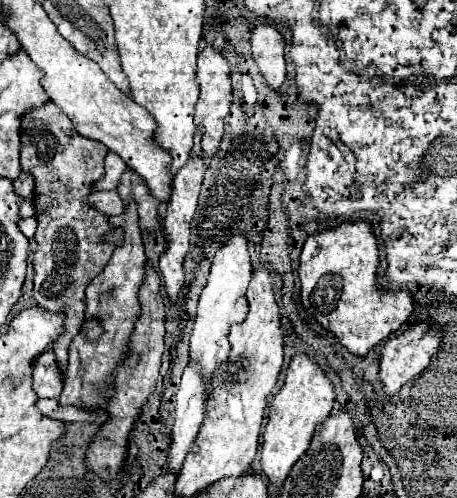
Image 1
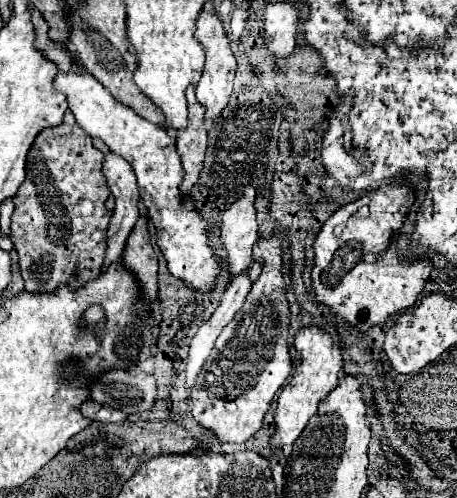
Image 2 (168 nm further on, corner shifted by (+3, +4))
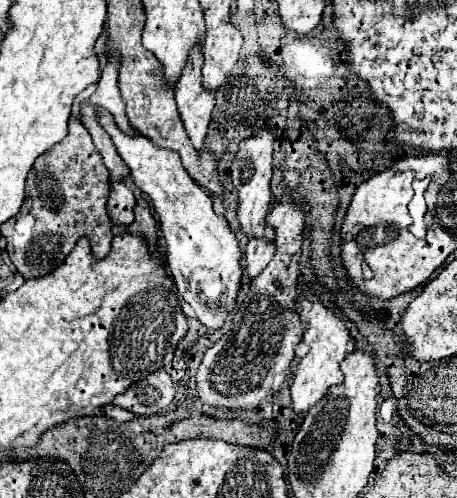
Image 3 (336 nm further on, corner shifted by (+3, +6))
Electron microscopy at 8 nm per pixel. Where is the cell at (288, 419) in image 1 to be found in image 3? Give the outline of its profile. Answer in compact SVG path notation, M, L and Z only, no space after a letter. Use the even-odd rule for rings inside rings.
M307 304L301 308L301 318L303 322L307 322L307 330L303 340L309 346L321 346L321 352L311 350L305 358L299 360L297 370L295 370L295 378L291 384L291 400L293 400L293 410L297 414L307 414L307 410L319 402L323 398L323 394L329 390L329 386L335 386L339 382L343 382L343 374L339 370L339 362L345 358L347 354L347 342L349 342L349 330L347 326L337 320L337 316L325 308L323 304Z

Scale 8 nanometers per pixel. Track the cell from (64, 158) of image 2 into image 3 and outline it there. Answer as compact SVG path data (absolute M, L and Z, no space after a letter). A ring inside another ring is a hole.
M75 118L69 120L69 132L63 142L55 144L47 154L43 154L31 168L25 186L25 204L19 216L7 220L1 230L7 238L7 252L17 272L25 278L39 278L51 274L75 248L81 236L91 240L91 248L95 258L107 256L111 248L111 220L107 216L107 198L109 198L111 182L99 152L95 150L89 132ZM25 214L33 216L33 228L25 246L15 244L15 222Z

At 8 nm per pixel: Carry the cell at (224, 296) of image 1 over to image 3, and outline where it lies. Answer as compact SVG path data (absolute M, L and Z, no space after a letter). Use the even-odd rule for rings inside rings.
M269 128L259 130L257 134L253 134L251 138L243 140L239 144L239 152L235 154L235 160L231 164L231 178L233 178L233 186L239 192L239 222L241 222L241 230L247 236L265 236L267 240L271 240L275 234L273 230L265 230L267 222L265 216L271 210L271 176L273 176L273 144L277 140L277 134Z

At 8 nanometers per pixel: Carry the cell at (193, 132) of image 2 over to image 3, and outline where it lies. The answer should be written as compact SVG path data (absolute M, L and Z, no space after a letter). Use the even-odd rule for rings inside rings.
M195 46L175 86L175 100L177 100L179 114L183 118L185 130L193 146L197 148L203 146L205 142L211 110L215 106L215 96L209 90L203 90L201 66L203 66L203 52L201 52L201 46Z

